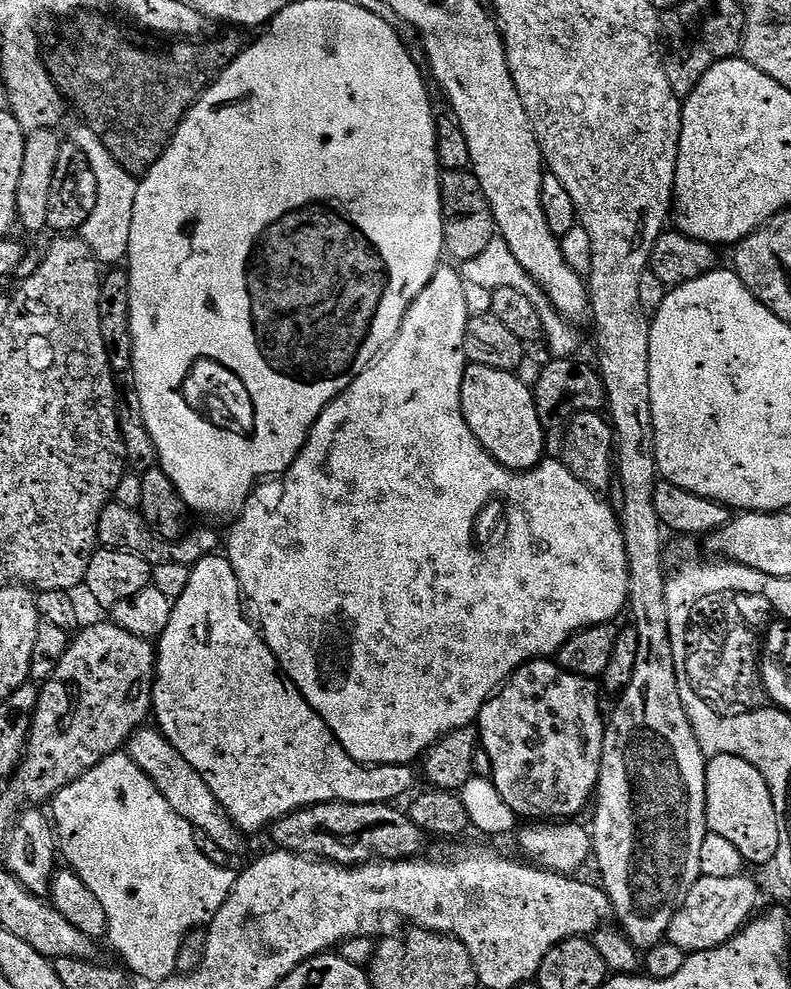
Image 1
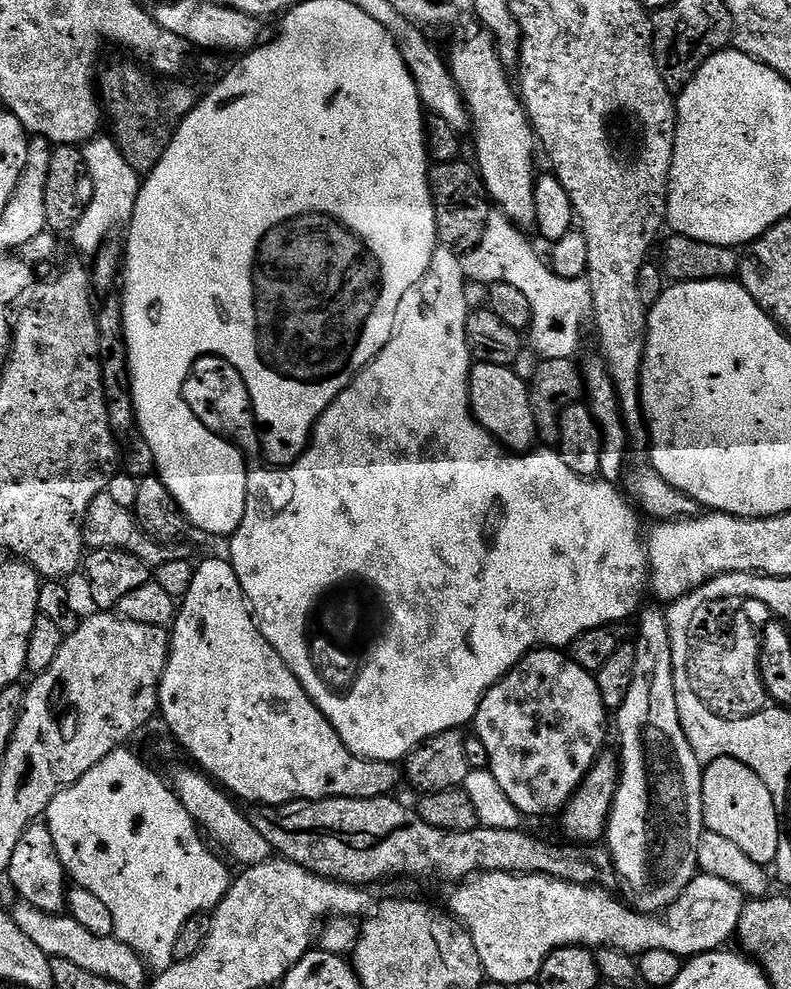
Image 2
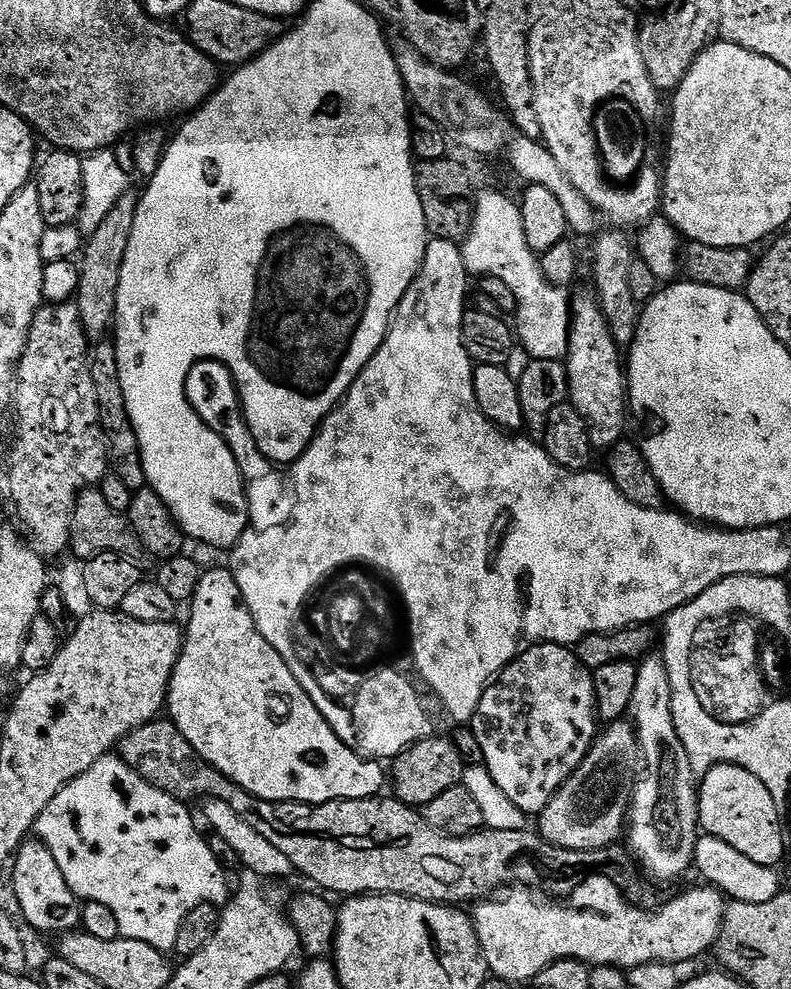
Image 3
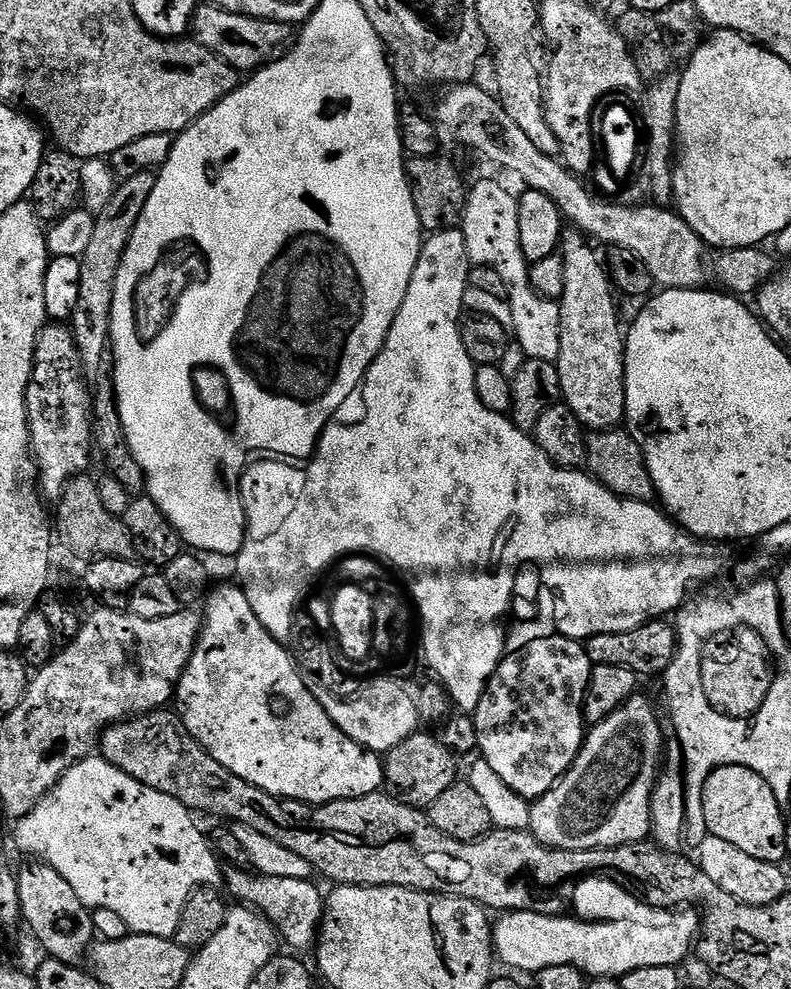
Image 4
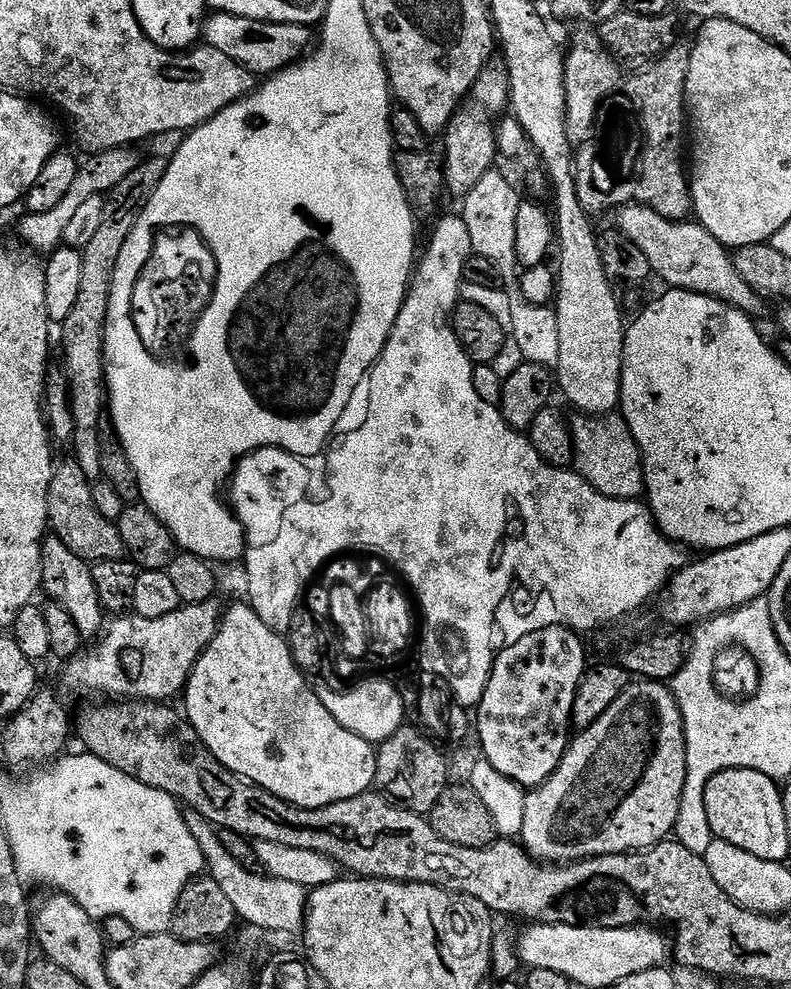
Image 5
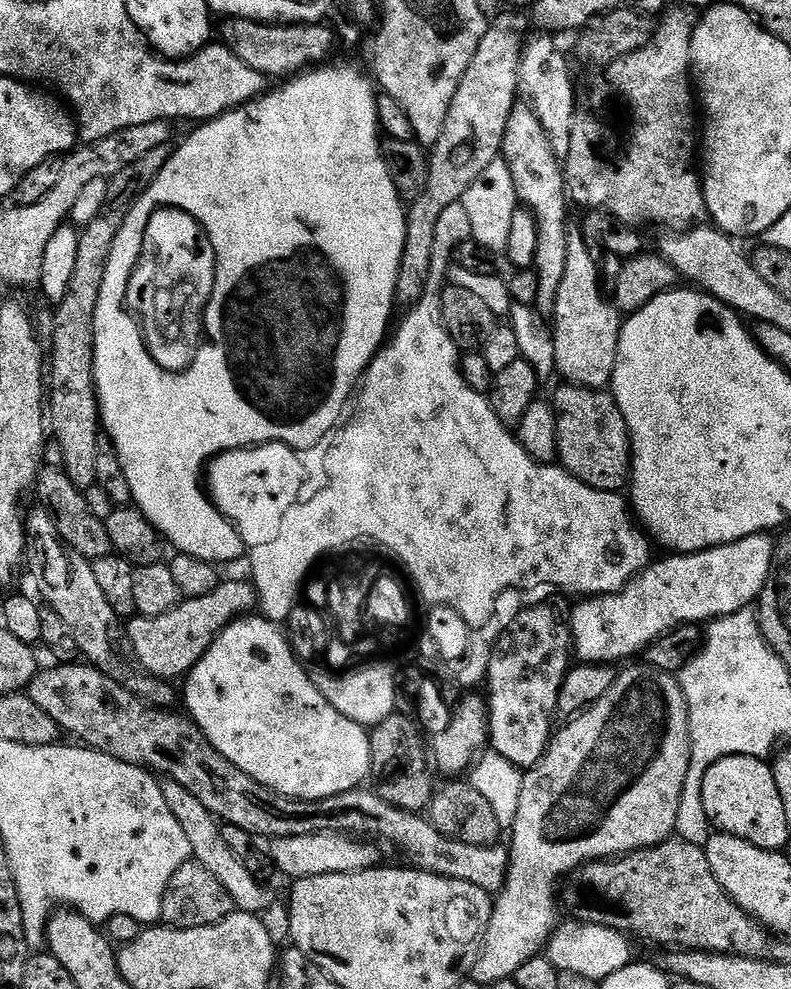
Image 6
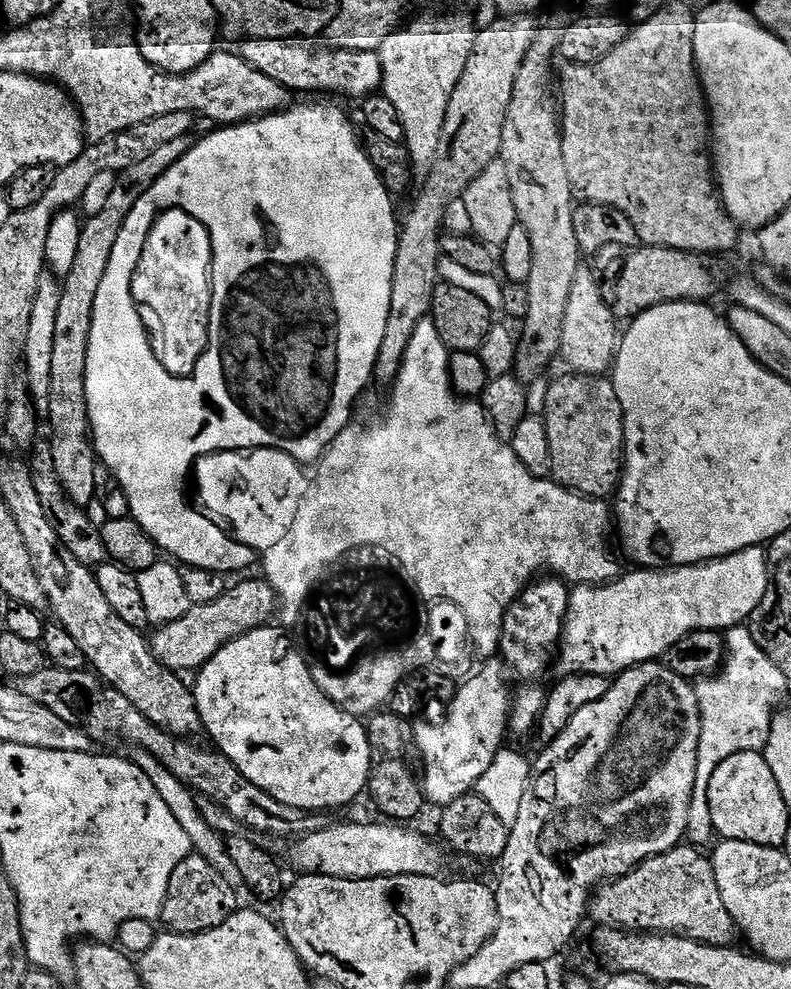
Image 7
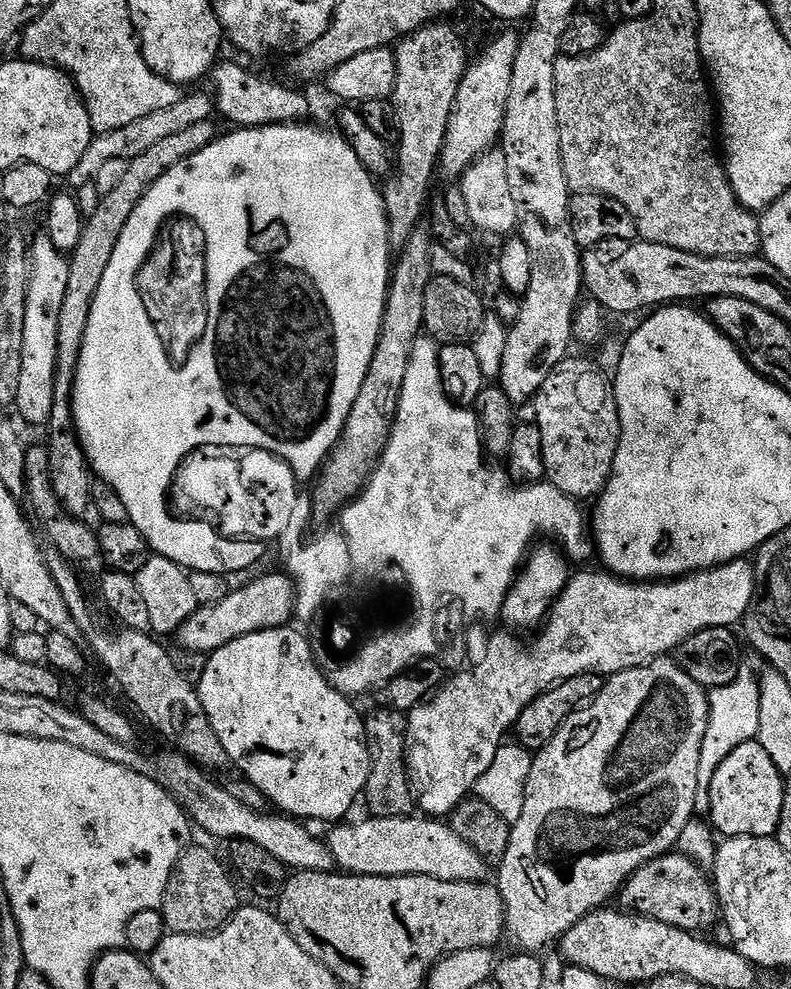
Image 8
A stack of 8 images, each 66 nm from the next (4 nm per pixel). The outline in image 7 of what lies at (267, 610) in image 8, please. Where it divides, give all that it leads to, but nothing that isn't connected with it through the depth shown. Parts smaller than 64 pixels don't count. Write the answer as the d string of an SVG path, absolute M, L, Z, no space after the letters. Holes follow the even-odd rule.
M267 579L244 580L241 584L225 587L224 593L214 602L209 604L194 604L183 618L178 622L157 627L156 632L150 636L152 652L157 659L172 669L173 672L187 674L188 671L203 668L222 646L226 646L231 640L245 636L247 632L253 632L265 627L271 616L278 612L276 592L272 589Z

